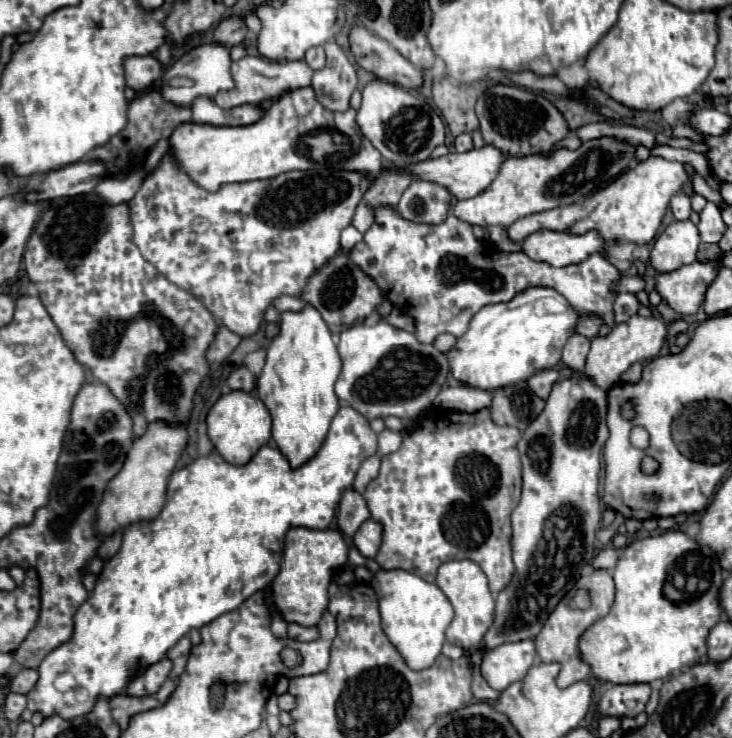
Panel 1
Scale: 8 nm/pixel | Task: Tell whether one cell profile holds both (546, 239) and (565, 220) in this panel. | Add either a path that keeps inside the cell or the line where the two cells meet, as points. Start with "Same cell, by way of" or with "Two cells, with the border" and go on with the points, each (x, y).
Two cells, with the border (522, 243), (527, 236), (541, 230), (554, 230), (555, 232), (566, 232), (567, 234), (574, 235), (595, 231), (599, 233), (601, 238)

